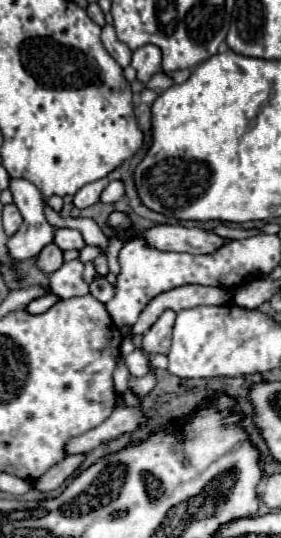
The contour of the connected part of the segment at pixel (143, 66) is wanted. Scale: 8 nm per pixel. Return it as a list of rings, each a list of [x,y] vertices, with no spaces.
[[[152,44],[140,46],[132,52],[130,64],[136,68],[136,80],[146,84],[154,74],[162,72],[162,52],[158,46]]]

